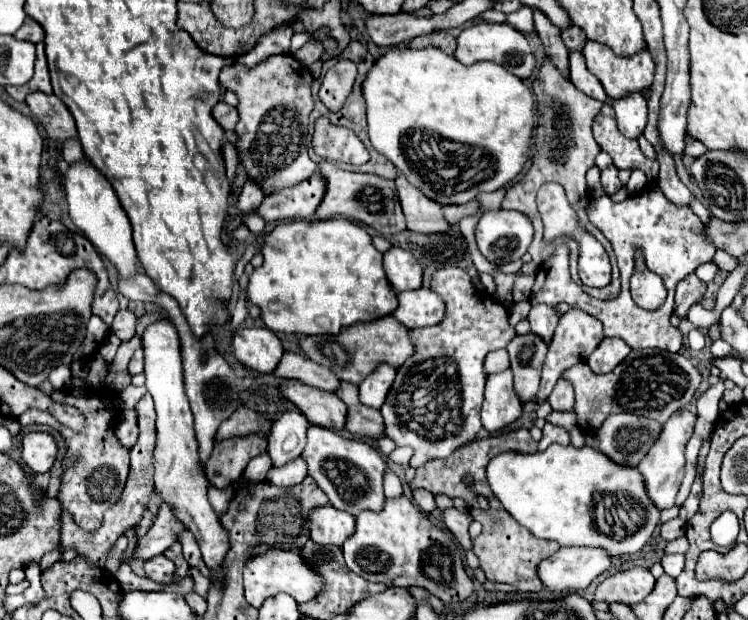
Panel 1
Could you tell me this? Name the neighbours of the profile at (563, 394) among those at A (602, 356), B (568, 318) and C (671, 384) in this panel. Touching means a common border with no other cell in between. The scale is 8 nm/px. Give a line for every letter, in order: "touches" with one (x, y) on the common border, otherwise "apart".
A: apart
B: touches (552, 388)
C: touches (573, 391)

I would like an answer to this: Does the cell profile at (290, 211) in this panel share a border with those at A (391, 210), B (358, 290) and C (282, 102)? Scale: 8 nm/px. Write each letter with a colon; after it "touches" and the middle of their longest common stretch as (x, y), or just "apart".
A: touches (324, 191)
B: touches (292, 219)
C: touches (297, 183)

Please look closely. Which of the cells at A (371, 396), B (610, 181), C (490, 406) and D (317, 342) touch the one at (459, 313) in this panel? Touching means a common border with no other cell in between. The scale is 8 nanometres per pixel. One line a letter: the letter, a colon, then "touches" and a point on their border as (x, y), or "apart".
A: touches (389, 389)
B: apart
C: touches (482, 401)
D: touches (411, 353)

